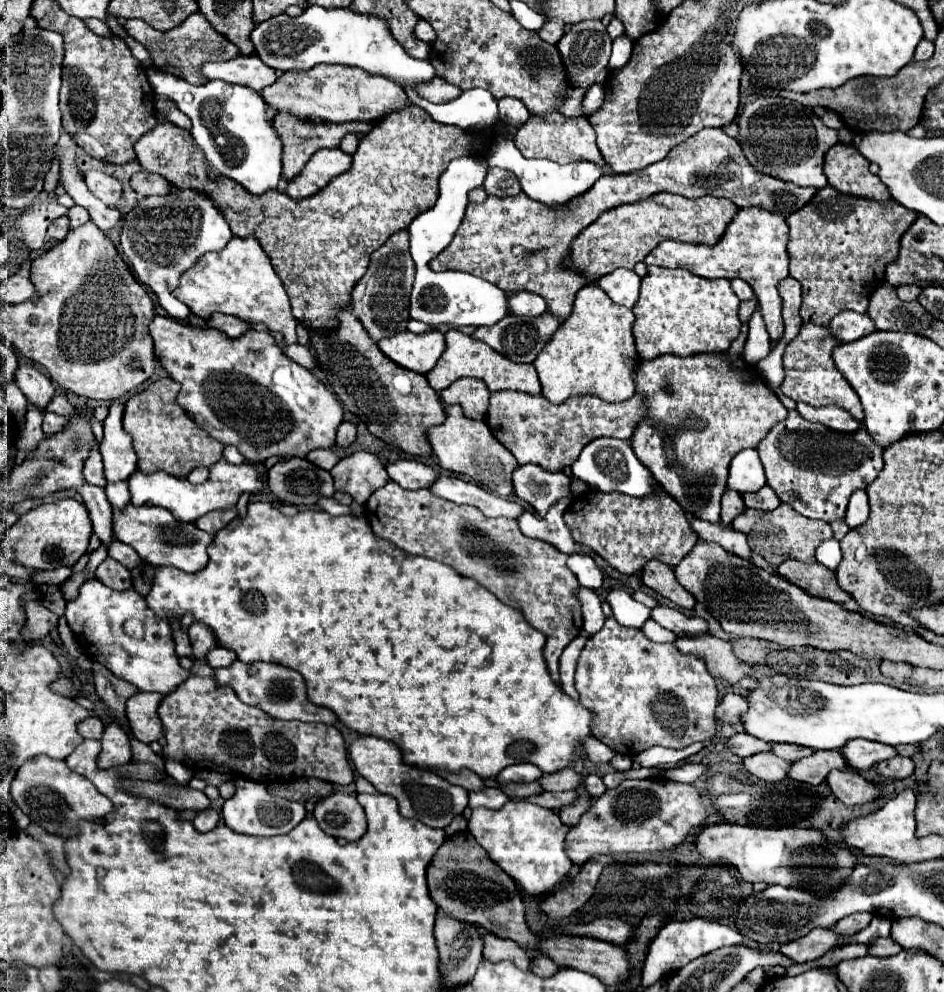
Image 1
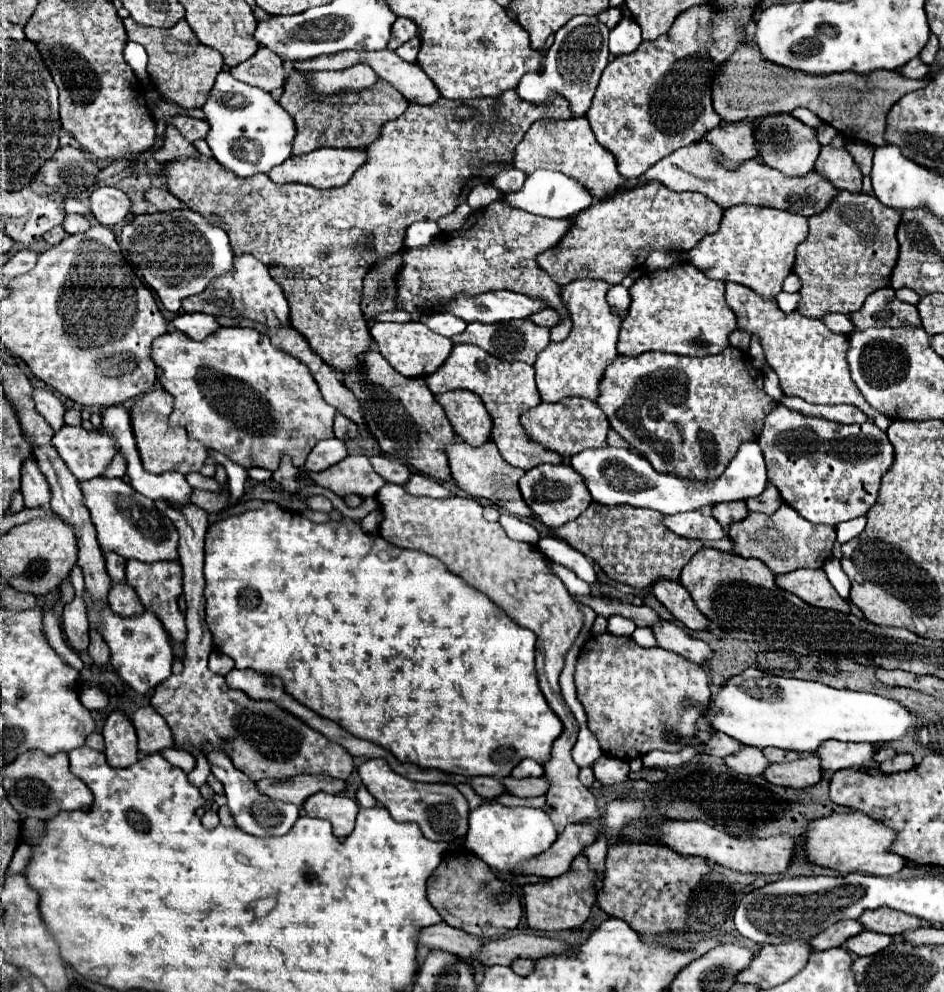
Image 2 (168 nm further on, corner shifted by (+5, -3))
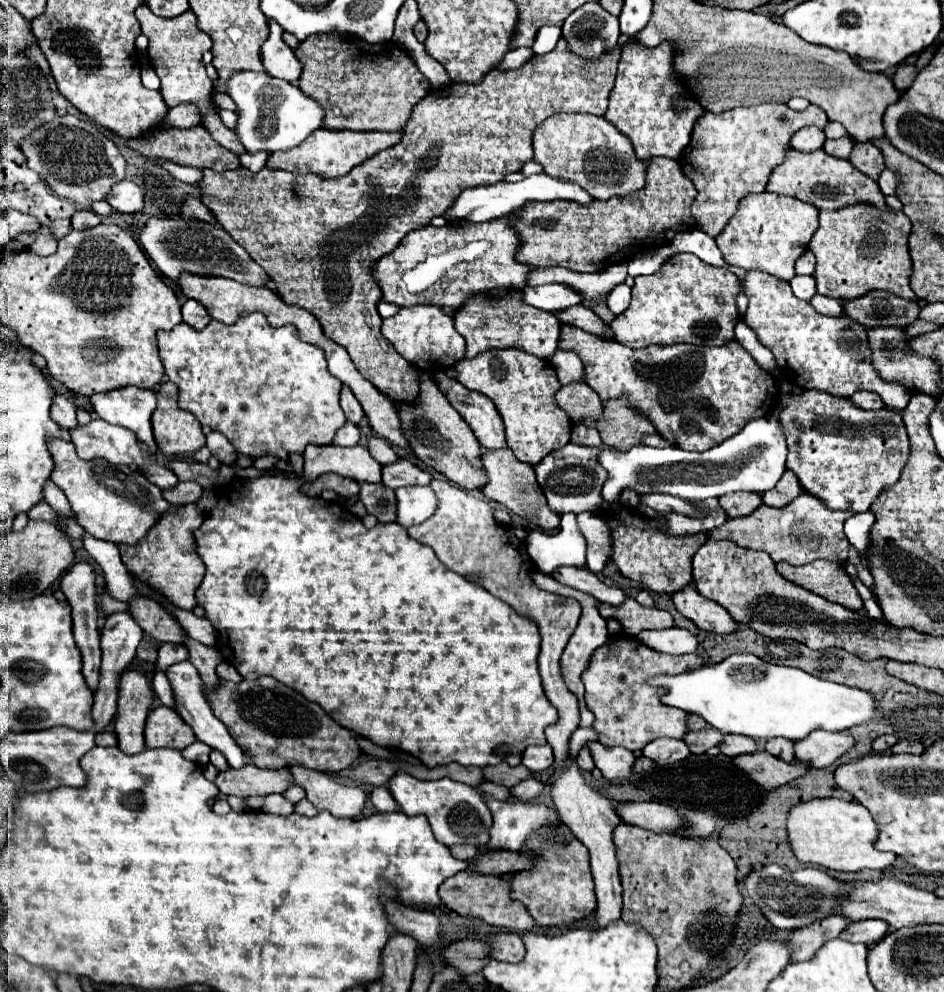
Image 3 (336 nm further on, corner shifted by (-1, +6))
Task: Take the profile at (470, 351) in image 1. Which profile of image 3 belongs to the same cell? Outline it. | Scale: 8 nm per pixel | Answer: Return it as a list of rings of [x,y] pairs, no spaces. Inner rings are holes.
[[[507,348],[489,350],[473,360],[461,360],[455,364],[455,370],[457,380],[465,388],[481,392],[493,400],[505,422],[507,444],[519,460],[535,466],[549,452],[563,448],[569,442],[573,424],[555,402],[555,392],[561,388],[561,384],[555,368],[547,360],[535,358],[517,348]]]

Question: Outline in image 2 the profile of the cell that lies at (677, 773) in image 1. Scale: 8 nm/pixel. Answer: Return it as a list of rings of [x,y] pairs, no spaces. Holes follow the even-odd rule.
[[[641,769],[637,773],[631,773],[631,779],[647,779],[651,783],[657,783],[657,781],[663,781],[667,777],[665,771],[661,769]]]

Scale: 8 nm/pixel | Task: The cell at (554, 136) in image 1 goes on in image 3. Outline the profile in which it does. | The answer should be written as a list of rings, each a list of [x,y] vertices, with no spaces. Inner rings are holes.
[[[555,114],[533,134],[535,162],[555,178],[567,178],[591,194],[593,200],[627,196],[645,186],[647,164],[635,156],[631,140],[611,122],[591,114]]]

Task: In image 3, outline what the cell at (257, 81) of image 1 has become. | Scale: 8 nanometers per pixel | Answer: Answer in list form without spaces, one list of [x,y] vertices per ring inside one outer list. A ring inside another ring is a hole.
[[[269,22],[269,28],[271,28],[271,34],[261,48],[263,66],[265,66],[267,74],[295,84],[303,72],[303,68],[301,68],[303,64],[297,62],[293,50],[283,42],[281,26],[277,22]]]

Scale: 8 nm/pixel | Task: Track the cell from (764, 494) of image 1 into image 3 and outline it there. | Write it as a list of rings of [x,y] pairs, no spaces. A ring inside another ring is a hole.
[[[787,470],[781,476],[781,480],[777,482],[777,486],[763,494],[763,504],[783,508],[791,500],[795,500],[801,492],[803,492],[803,486],[799,486],[799,480],[795,478],[795,474],[791,474],[791,470]]]

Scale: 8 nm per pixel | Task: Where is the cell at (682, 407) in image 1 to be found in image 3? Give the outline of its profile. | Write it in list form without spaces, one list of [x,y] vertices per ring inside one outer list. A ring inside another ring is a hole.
[[[561,324],[559,348],[573,350],[581,358],[585,374],[583,382],[587,382],[599,394],[601,400],[627,398],[631,402],[631,408],[647,416],[663,438],[675,442],[683,450],[703,452],[721,444],[723,440],[737,434],[749,420],[771,414],[773,406],[777,406],[781,398],[775,378],[763,368],[759,368],[759,364],[749,356],[749,352],[737,340],[731,340],[719,348],[673,344],[673,346],[649,346],[633,350],[619,342],[597,338],[595,334],[583,332],[571,324]]]

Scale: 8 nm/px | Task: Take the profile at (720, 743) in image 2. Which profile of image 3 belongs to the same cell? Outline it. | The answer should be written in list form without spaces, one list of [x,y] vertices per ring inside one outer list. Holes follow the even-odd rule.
[[[703,728],[699,732],[687,732],[683,736],[685,744],[689,746],[689,750],[693,754],[705,754],[709,748],[717,746],[721,742],[721,738],[723,738],[723,734],[715,728]]]

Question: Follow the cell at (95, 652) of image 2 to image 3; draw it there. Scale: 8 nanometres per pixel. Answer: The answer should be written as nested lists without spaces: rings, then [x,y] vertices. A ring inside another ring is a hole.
[[[107,592],[101,596],[101,610],[109,616],[109,614],[115,614],[115,612],[121,612],[121,610],[127,610],[127,604],[125,602],[119,602],[115,598],[111,598]]]

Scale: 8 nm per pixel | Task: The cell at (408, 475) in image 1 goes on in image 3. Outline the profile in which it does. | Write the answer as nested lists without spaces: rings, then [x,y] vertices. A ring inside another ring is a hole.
[[[369,436],[367,438],[367,450],[369,450],[369,454],[379,462],[379,464],[393,464],[399,456],[395,454],[395,450],[387,444],[387,440],[385,438],[381,438],[381,436]]]

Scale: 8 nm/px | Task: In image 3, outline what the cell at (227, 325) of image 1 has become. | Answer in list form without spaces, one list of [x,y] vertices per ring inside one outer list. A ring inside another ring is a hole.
[[[187,300],[181,306],[181,310],[183,310],[183,322],[193,326],[195,330],[203,330],[209,324],[209,320],[211,320],[207,310],[199,302],[195,302],[195,300]]]

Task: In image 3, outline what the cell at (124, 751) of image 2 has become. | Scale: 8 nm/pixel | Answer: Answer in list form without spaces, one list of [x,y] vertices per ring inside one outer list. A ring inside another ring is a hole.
[[[127,666],[119,676],[119,710],[115,718],[115,732],[119,748],[125,754],[137,754],[145,750],[143,728],[153,704],[153,690],[141,668]]]

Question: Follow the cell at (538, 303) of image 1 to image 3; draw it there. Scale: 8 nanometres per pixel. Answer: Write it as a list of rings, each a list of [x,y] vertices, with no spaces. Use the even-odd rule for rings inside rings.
[[[573,306],[573,308],[567,308],[563,312],[557,312],[557,318],[561,322],[569,322],[585,332],[591,332],[599,338],[609,338],[609,340],[615,340],[615,334],[611,332],[609,324],[605,324],[599,316],[595,316],[593,310],[585,308],[585,306]]]

